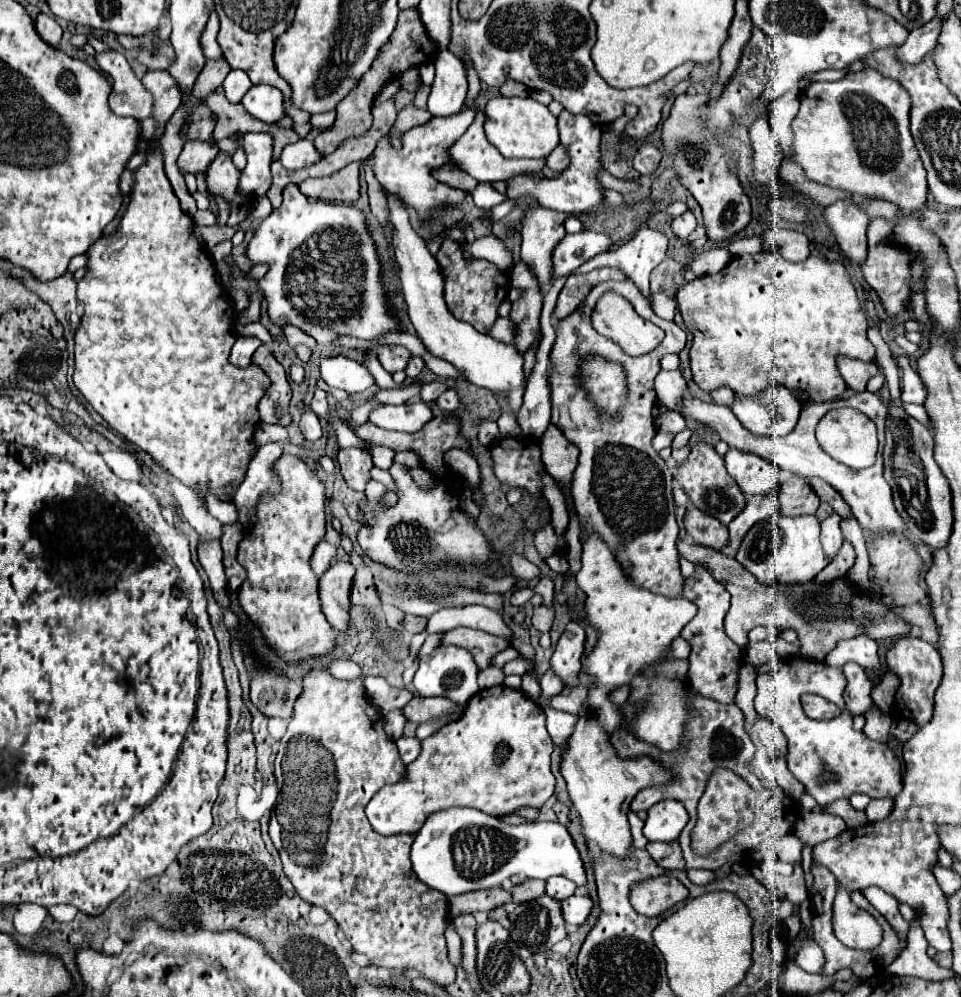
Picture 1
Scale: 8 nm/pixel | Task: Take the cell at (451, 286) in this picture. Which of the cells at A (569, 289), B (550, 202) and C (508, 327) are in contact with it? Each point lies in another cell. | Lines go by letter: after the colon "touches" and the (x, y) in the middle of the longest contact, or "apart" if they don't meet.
A: apart
B: apart
C: touches (492, 325)

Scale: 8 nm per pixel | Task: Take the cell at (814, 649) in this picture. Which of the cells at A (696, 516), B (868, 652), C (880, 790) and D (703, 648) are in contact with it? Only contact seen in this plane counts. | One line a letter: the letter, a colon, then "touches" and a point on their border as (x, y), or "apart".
A: touches (706, 546)
B: touches (849, 638)
C: touches (811, 658)
D: touches (729, 605)

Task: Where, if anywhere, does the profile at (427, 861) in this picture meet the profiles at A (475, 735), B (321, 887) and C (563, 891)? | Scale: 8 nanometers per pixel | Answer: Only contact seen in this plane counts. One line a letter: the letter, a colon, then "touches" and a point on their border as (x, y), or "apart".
A: touches (456, 806)
B: touches (416, 875)
C: touches (565, 877)

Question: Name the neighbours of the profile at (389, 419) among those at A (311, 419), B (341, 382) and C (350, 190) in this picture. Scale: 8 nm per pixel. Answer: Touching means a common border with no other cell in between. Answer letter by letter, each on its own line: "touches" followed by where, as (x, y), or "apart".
A: apart
B: apart
C: apart

